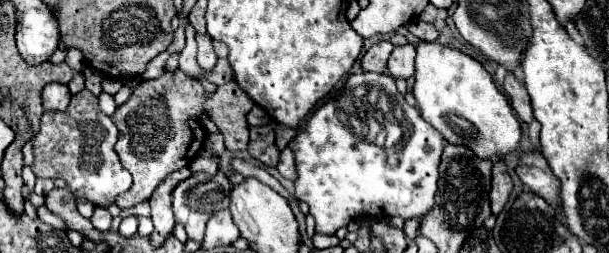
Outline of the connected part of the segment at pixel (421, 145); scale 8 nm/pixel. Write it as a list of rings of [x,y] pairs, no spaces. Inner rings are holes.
[[[375,72],[349,75],[343,87],[309,117],[305,129],[289,143],[295,153],[299,175],[295,181],[295,197],[309,205],[309,213],[315,217],[315,229],[327,235],[333,235],[357,215],[367,215],[373,219],[387,219],[393,215],[403,219],[423,217],[435,205],[439,177],[437,169],[443,145],[441,133],[425,123],[415,107],[407,105],[391,75]],[[379,89],[393,95],[397,105],[405,105],[405,135],[399,145],[391,149],[385,147],[385,129],[381,127],[383,113],[377,109]],[[338,115],[345,115],[343,121],[353,121],[353,131],[343,125]],[[395,205],[411,207],[399,209]]]

